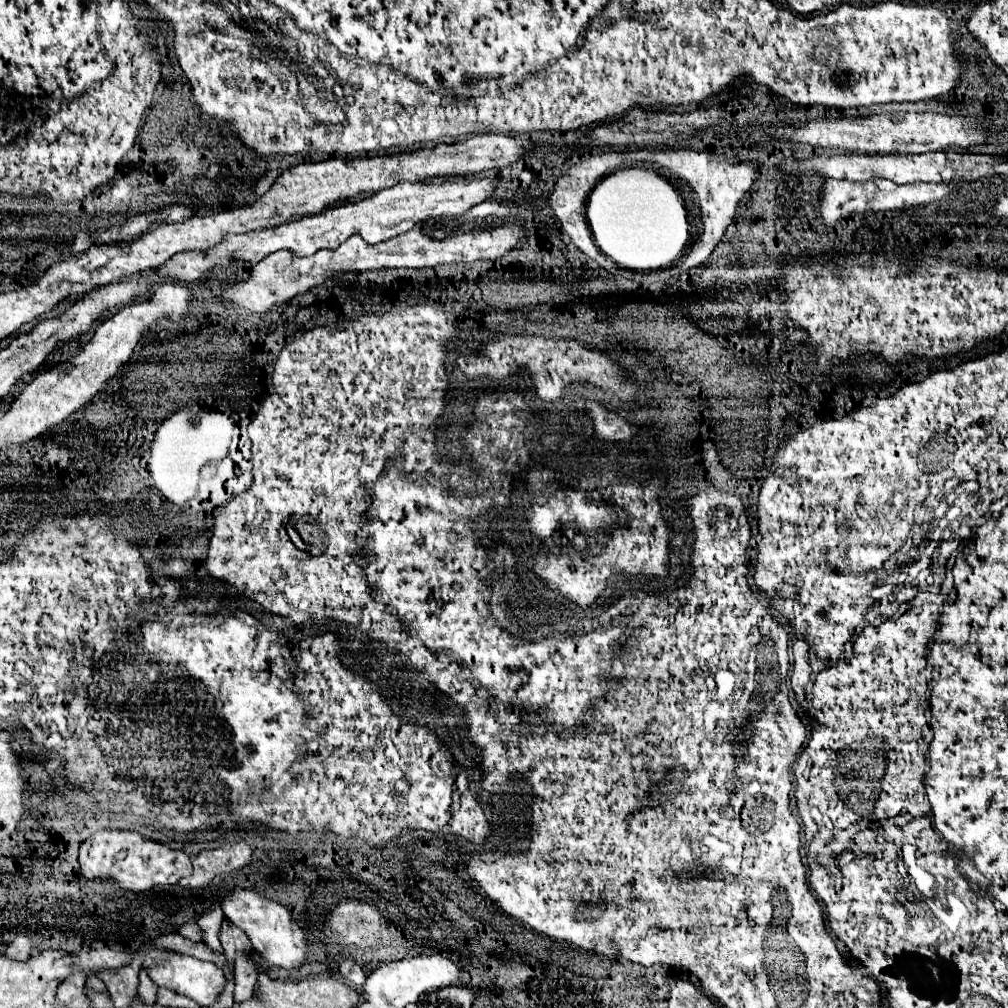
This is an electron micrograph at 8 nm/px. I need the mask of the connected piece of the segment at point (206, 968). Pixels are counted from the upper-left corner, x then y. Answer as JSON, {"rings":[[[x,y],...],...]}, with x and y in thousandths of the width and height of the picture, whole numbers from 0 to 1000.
{"rings":[[[169,947],[149,961],[149,969],[157,979],[187,987],[202,999],[216,991],[224,975],[222,963],[216,957],[187,947]]]}

